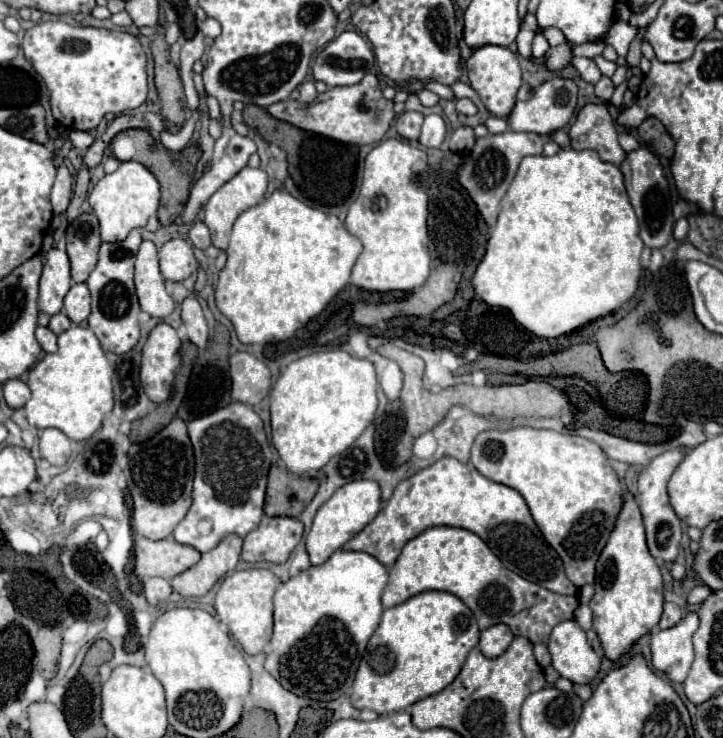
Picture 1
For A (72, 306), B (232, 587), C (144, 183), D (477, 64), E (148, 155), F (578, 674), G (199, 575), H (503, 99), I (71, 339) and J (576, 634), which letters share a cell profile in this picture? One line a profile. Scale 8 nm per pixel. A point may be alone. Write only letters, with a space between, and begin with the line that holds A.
A
B
C
D H
E
F J
G
I

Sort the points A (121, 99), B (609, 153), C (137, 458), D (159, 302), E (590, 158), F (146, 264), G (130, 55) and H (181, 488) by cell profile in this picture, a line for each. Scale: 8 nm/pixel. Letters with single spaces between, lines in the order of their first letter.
A G
B
C H
D F
E

